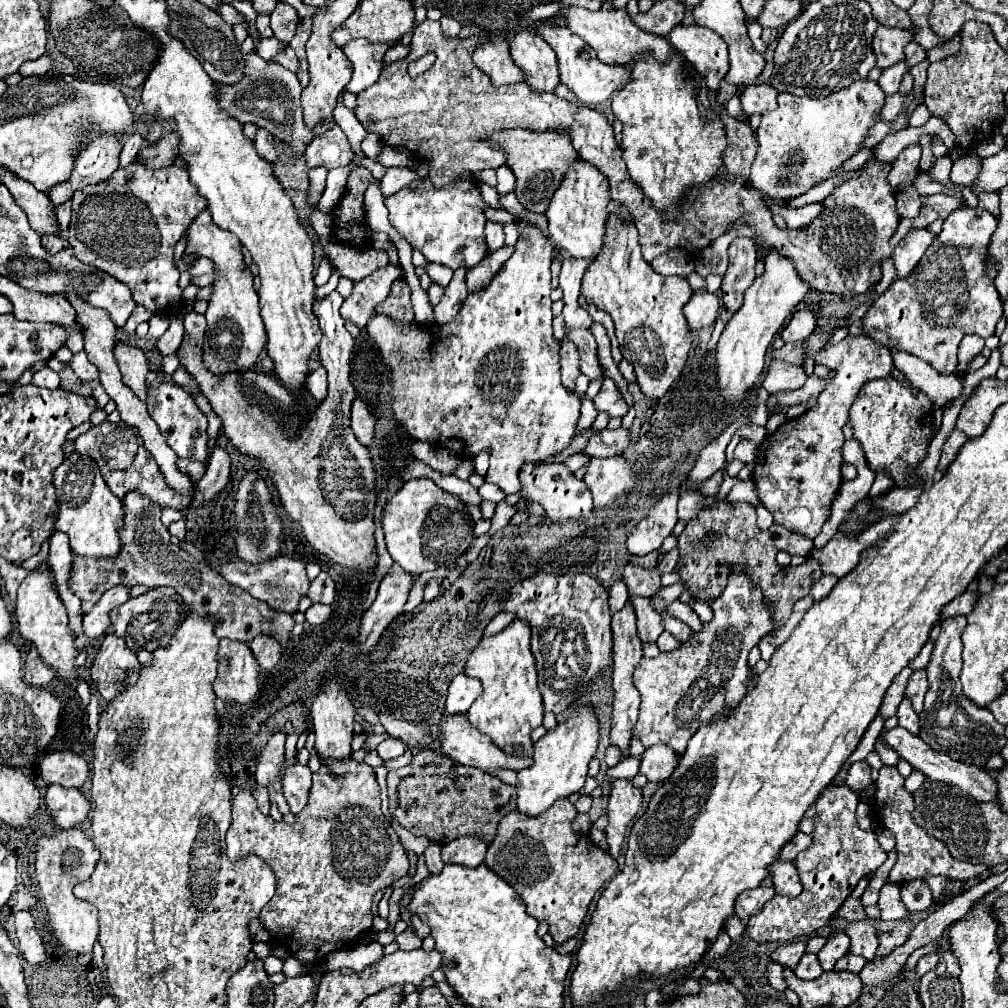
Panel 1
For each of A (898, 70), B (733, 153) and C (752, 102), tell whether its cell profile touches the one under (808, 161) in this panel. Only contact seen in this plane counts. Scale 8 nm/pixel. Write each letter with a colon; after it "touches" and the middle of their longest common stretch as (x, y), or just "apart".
A: touches (881, 87)
B: touches (755, 155)
C: touches (775, 107)

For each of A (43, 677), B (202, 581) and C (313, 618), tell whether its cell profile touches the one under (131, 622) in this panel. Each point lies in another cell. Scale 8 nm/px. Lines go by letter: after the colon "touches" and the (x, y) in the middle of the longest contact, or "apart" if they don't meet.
A: apart
B: touches (177, 594)
C: apart

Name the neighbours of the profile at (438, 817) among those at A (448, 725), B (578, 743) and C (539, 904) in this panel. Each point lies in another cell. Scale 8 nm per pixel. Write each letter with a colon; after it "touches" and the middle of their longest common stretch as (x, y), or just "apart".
A: touches (463, 764)
B: touches (516, 797)
C: touches (499, 823)

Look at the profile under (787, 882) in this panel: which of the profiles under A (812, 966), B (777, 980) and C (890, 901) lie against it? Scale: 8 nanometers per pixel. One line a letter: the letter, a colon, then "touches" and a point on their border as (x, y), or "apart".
A: apart
B: apart
C: apart

